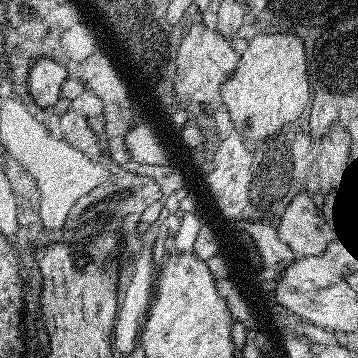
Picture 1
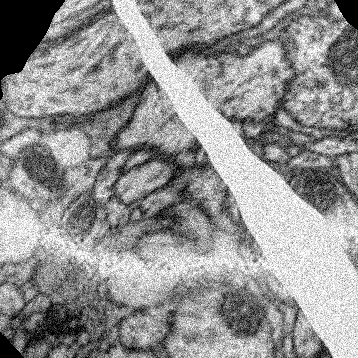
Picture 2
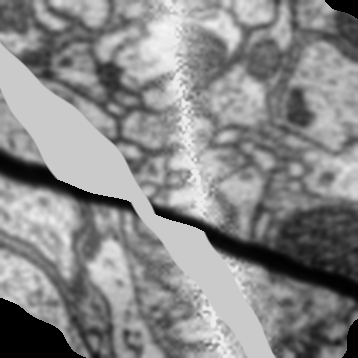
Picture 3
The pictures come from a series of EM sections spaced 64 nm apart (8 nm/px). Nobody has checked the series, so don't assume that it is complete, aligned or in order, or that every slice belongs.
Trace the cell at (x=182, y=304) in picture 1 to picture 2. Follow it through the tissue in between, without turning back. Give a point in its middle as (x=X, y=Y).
(x=249, y=86)

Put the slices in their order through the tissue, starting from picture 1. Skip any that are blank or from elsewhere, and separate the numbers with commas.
1, 3, 2

